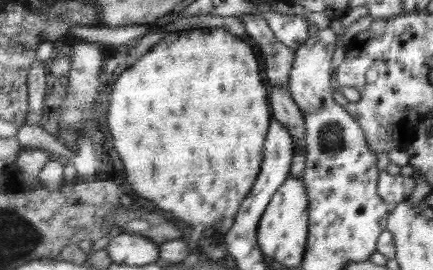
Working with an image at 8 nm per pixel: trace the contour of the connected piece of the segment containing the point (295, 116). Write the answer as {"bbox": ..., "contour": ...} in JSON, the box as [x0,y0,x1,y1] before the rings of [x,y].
{"bbox":[270,85,307,154],"contour":[[[282,85],[280,87],[272,86],[272,92],[270,104],[273,106],[274,119],[281,121],[292,133],[297,151],[304,151],[304,154],[307,154],[305,118],[294,102],[291,92]]]}

